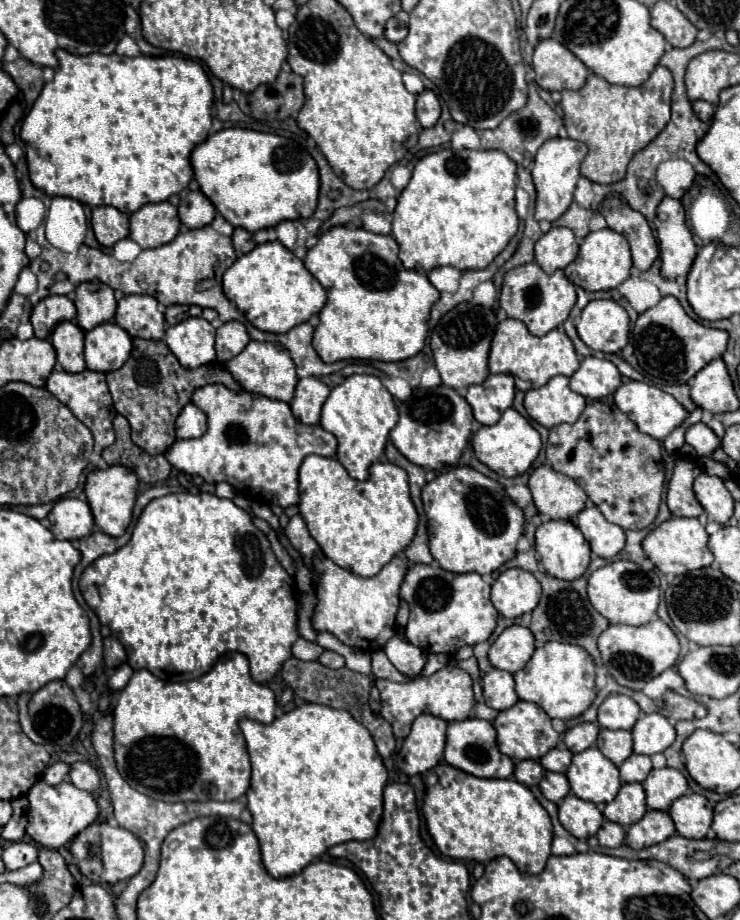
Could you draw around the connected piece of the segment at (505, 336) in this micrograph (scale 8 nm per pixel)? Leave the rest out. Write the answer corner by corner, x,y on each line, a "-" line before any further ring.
506,318
502,320
492,336
488,368
492,374
512,374
516,380
516,388
526,392
530,388
544,386
552,376
572,376
578,368
580,358
570,342
570,338
560,330
550,330
546,336
532,336
528,328
520,320

